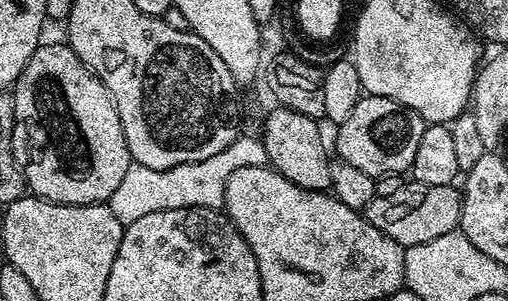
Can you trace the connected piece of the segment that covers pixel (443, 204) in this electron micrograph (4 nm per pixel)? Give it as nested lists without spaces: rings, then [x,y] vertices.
[[[409,181],[393,195],[370,200],[362,213],[378,232],[386,232],[386,236],[407,248],[453,233],[460,225],[462,202],[463,195],[455,185],[422,185]]]

